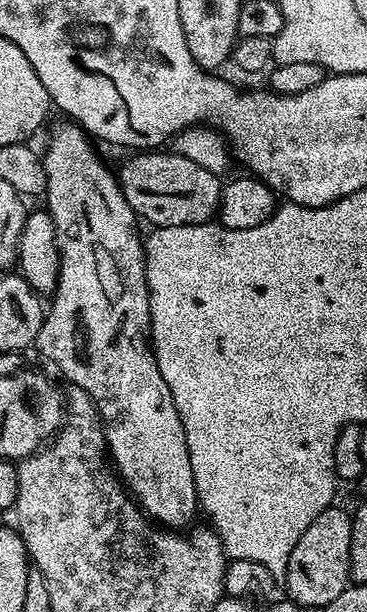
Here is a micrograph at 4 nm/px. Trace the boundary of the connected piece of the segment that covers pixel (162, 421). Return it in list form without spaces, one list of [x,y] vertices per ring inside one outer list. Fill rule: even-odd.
[[[65,124],[61,126],[49,138],[49,147],[43,150],[43,161],[47,174],[47,184],[43,195],[44,209],[48,210],[51,220],[55,224],[57,233],[57,247],[61,257],[59,268],[59,280],[57,288],[48,303],[45,322],[39,328],[39,336],[35,343],[38,350],[47,361],[53,362],[53,366],[72,384],[76,389],[89,394],[89,399],[97,405],[97,415],[101,417],[105,427],[105,444],[109,457],[119,475],[124,487],[129,491],[134,502],[145,511],[152,521],[166,528],[185,528],[190,525],[193,513],[198,513],[199,503],[197,501],[197,489],[191,472],[191,456],[187,452],[187,436],[183,432],[183,420],[175,408],[175,400],[171,400],[171,388],[167,388],[167,380],[163,380],[163,372],[159,372],[159,364],[153,355],[151,345],[151,327],[149,324],[149,285],[145,279],[145,247],[143,245],[143,234],[137,231],[139,219],[134,214],[131,204],[123,196],[121,186],[117,183],[116,173],[105,167],[103,159],[97,155],[97,150],[92,146],[90,135],[86,134],[76,124]]]

